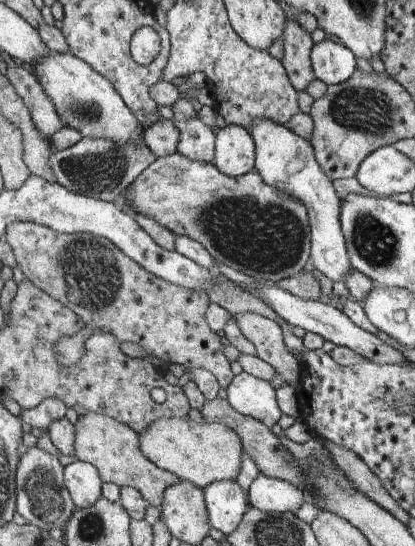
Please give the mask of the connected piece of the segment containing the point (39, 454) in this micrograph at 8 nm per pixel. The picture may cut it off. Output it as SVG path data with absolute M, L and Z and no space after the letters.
M37 444L27 448L17 468L17 511L40 530L63 530L75 510L74 501L64 482L64 466L59 456L39 449Z

